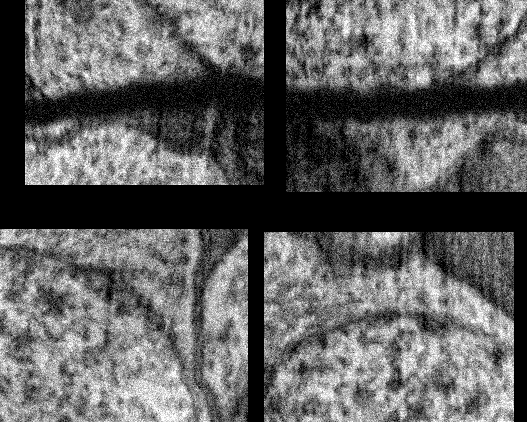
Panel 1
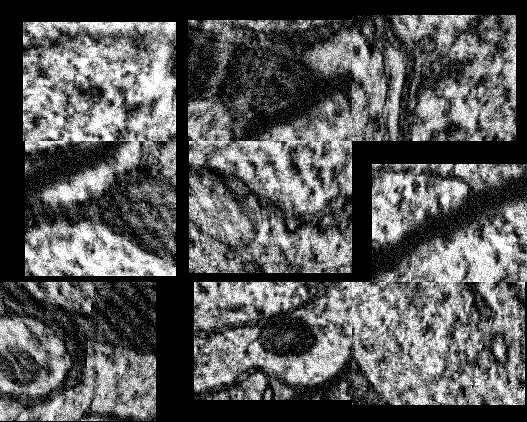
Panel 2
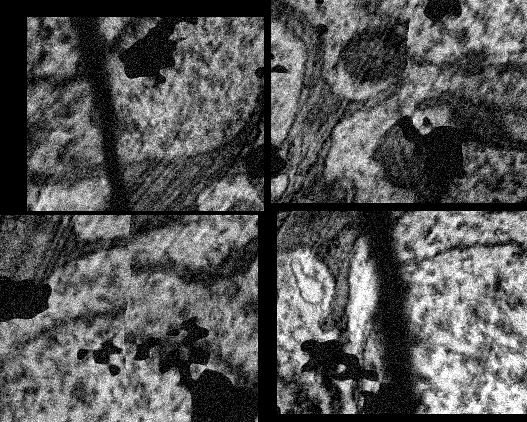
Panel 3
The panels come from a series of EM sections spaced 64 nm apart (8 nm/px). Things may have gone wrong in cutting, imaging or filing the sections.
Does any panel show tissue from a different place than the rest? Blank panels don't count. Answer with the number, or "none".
none

